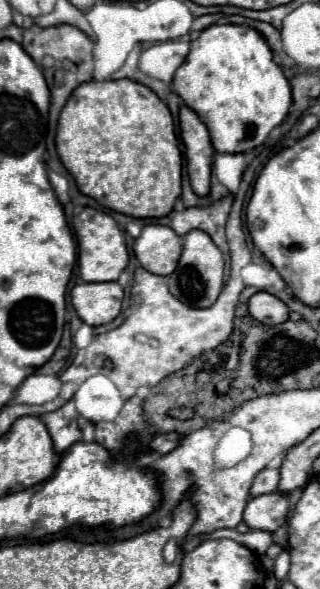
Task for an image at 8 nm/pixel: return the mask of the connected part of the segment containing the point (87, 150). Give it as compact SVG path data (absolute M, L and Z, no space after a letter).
M132 80L86 82L78 86L60 112L56 150L74 176L82 194L94 198L100 206L134 218L164 218L174 210L182 192L182 152L174 132L174 120L168 106L144 84Z

